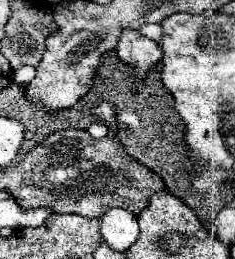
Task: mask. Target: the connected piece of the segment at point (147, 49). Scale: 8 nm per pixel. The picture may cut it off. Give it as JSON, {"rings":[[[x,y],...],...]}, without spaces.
{"rings":[[[131,29],[121,33],[121,39],[119,39],[115,51],[117,51],[119,61],[131,63],[133,73],[139,79],[143,79],[161,59],[161,49],[159,49],[157,41],[147,39],[139,31],[131,31]]]}

